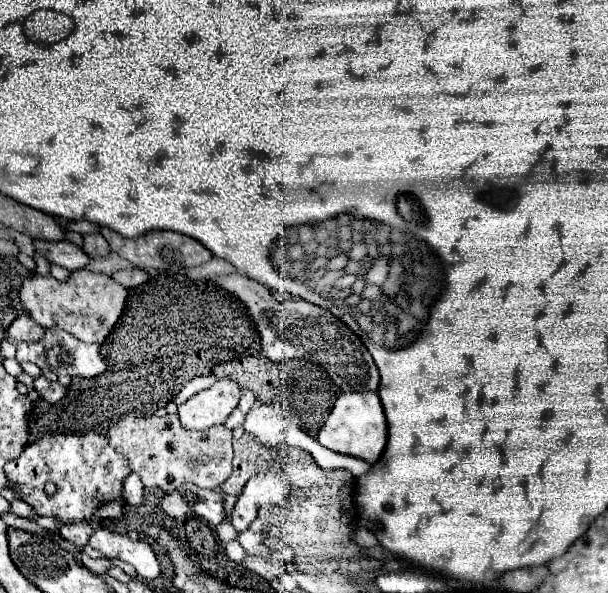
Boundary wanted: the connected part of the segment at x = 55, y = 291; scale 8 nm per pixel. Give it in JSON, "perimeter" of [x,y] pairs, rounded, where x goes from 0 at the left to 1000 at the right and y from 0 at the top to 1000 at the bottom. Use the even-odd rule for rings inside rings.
{"perimeter":[[[125,455],[115,462],[109,476],[95,476],[86,465],[49,465],[36,476],[33,503],[36,516],[46,523],[49,536],[63,543],[69,553],[102,553],[125,567],[135,577],[171,577],[171,570],[181,563],[184,550],[191,546],[194,533],[204,523],[207,509],[207,486],[191,479],[174,462],[158,462],[145,455]]]}

